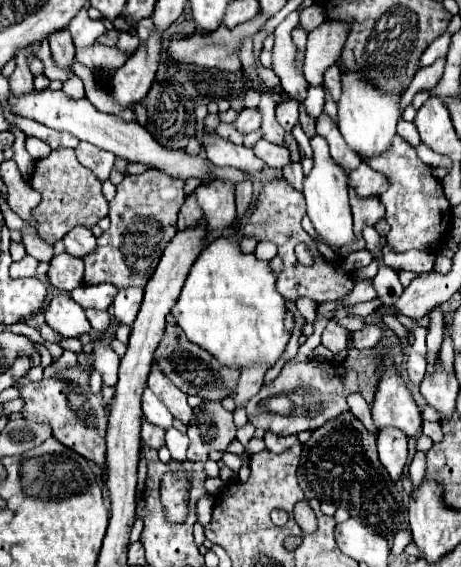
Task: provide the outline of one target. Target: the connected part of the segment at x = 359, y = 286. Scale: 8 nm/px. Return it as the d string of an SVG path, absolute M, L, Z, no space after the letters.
M358 281L354 285L354 291L350 295L346 295L344 299L340 299L340 301L346 303L346 305L356 305L356 303L362 303L362 301L372 301L374 297L376 297L376 291L374 291L372 283Z

